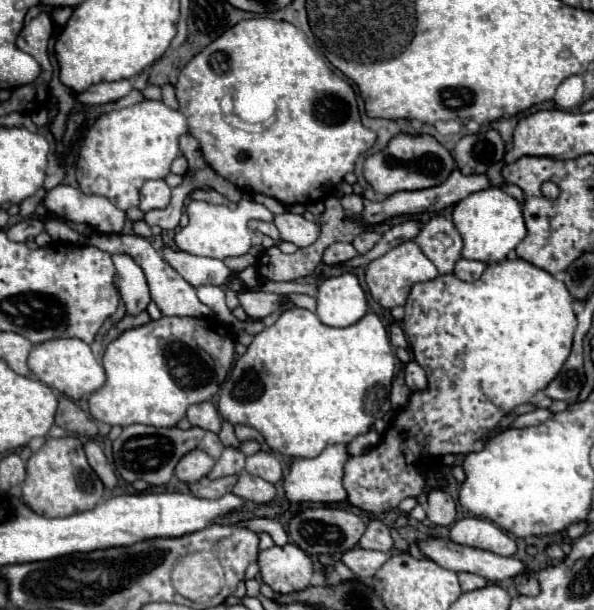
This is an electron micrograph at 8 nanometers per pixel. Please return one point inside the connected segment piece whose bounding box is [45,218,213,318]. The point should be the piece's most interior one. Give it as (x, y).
(175, 297)

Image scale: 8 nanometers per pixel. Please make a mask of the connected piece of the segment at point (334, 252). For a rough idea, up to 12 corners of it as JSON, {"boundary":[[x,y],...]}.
{"boundary":[[335,242],[325,250],[323,262],[335,266],[357,256],[349,242]]}

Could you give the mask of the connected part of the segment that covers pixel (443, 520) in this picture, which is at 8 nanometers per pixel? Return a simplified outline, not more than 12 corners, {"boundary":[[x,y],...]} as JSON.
{"boundary":[[441,488],[427,492],[427,518],[437,526],[455,522],[453,498]]}

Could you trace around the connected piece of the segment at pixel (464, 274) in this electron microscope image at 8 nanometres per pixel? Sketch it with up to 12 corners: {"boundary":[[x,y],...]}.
{"boundary":[[461,258],[453,274],[473,282],[485,270],[483,262]]}

